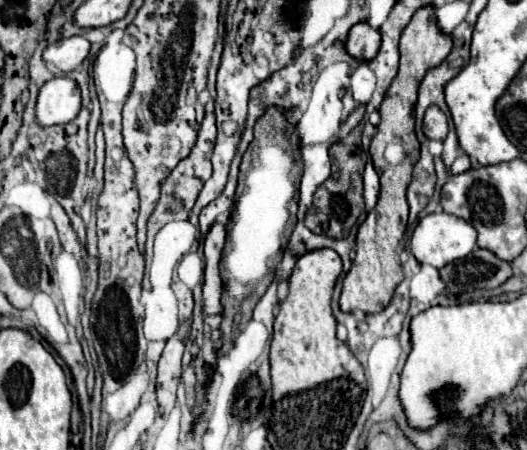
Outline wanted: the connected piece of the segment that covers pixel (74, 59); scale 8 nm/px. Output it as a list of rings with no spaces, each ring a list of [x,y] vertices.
[[[72,36],[50,44],[44,50],[44,60],[62,72],[72,72],[84,62],[88,52],[90,52],[90,42],[82,36]]]

